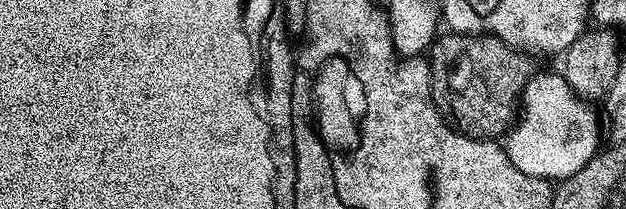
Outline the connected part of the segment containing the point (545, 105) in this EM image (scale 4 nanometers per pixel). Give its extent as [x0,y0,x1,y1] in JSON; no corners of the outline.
[504,72,600,182]

